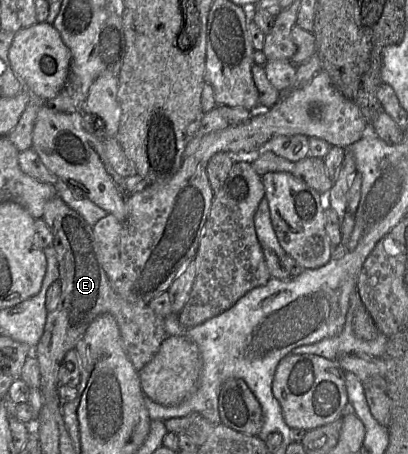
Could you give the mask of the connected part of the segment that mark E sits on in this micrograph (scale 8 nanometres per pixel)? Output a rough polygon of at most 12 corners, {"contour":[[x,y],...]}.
{"contour":[[58,196],[50,229],[61,292],[32,354],[40,391],[100,315],[141,371],[167,337],[149,306],[118,296],[92,227]]}

